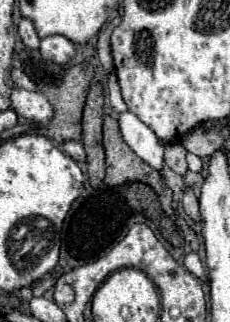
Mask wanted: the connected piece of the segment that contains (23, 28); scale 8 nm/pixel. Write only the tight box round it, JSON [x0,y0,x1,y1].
[18,18,40,50]

